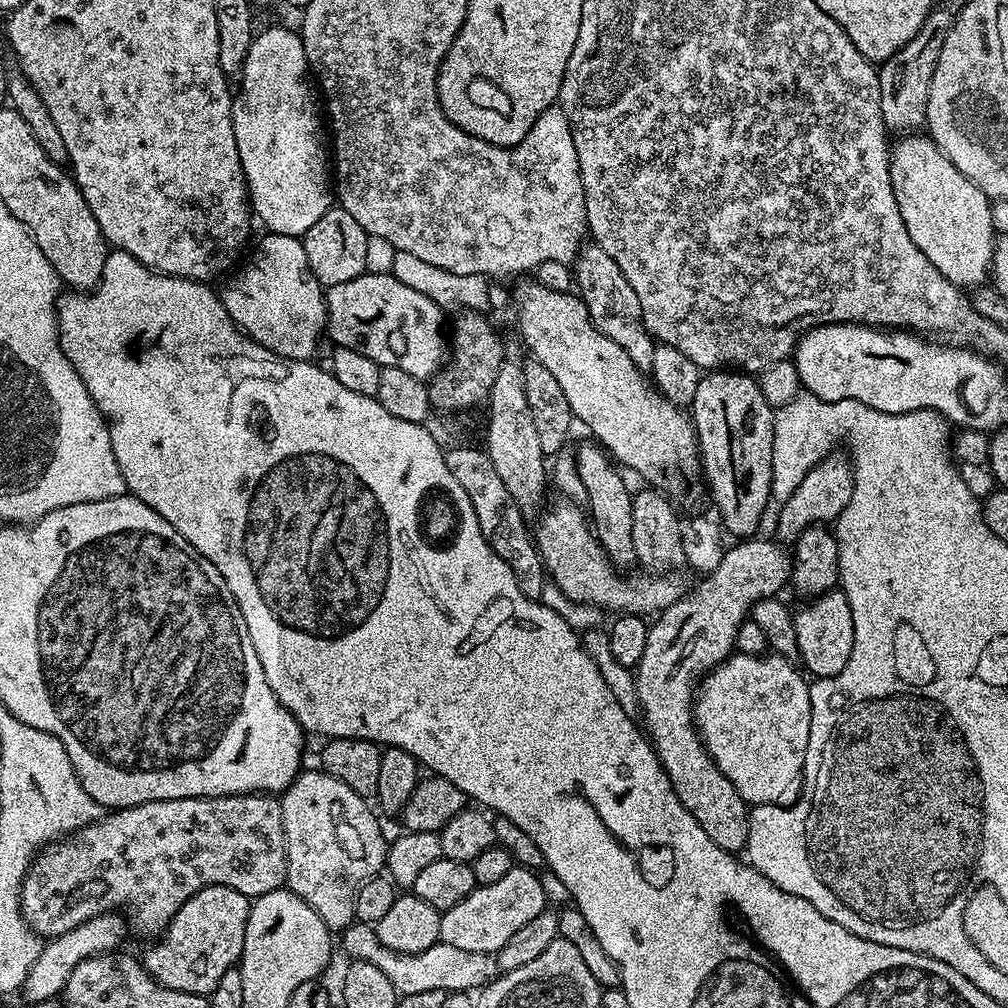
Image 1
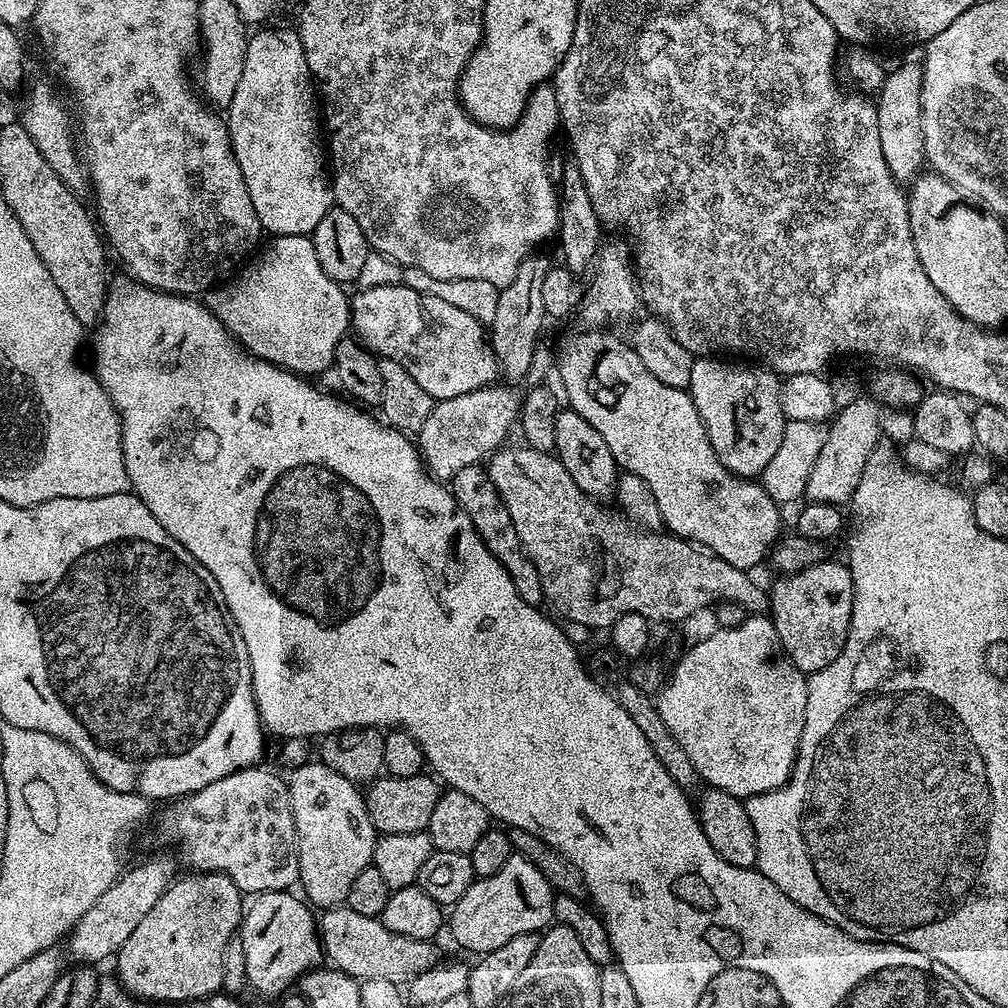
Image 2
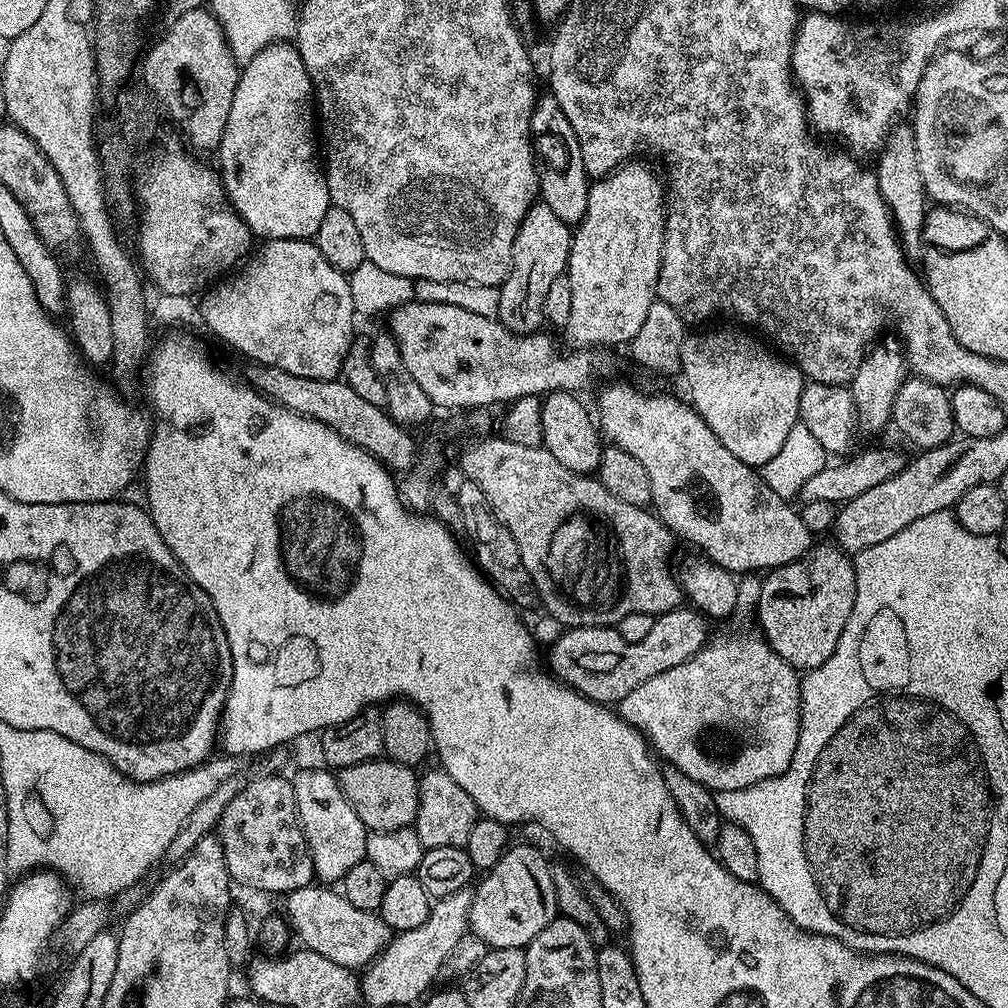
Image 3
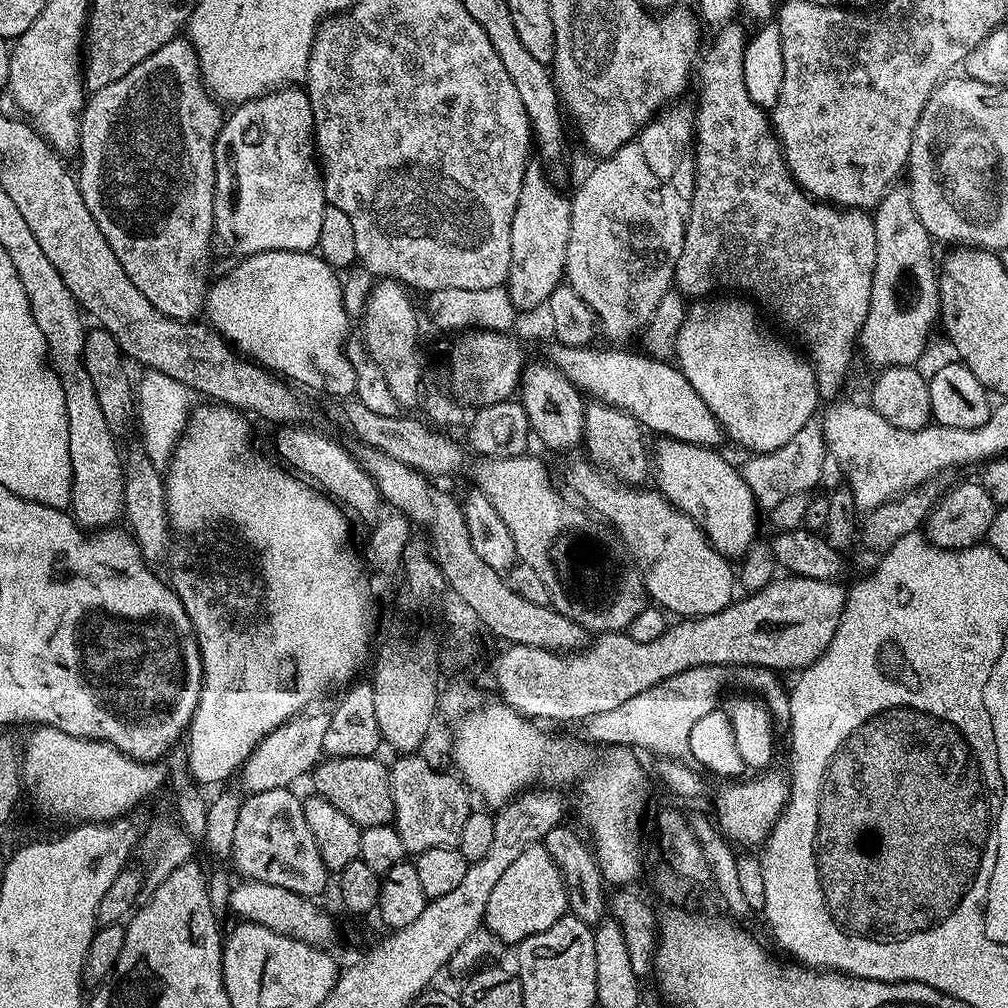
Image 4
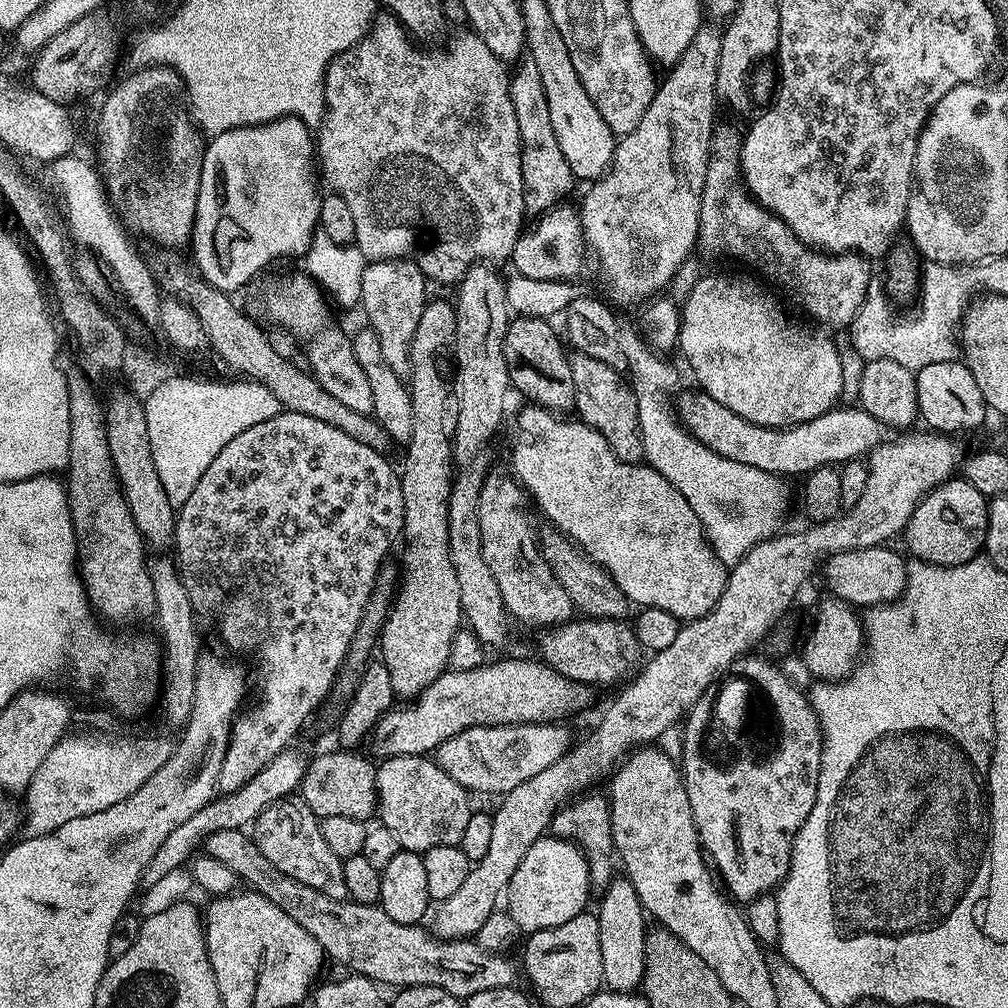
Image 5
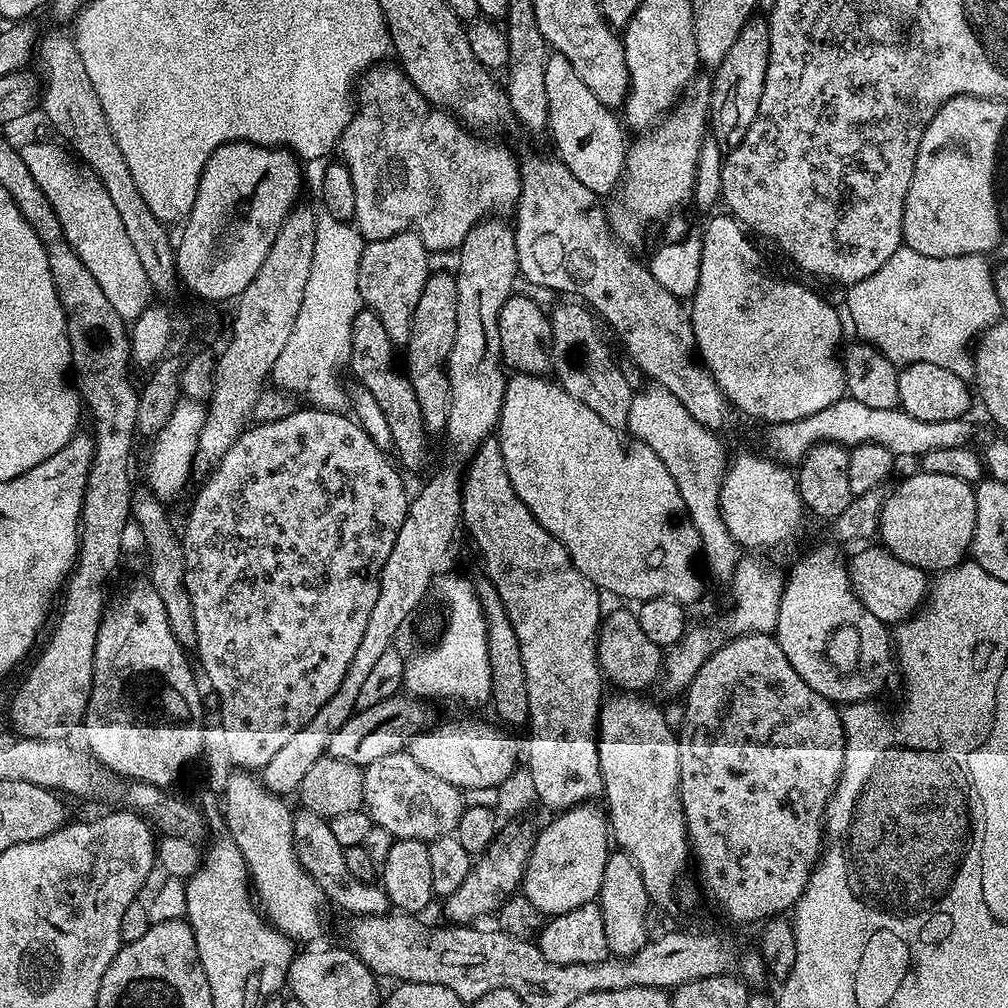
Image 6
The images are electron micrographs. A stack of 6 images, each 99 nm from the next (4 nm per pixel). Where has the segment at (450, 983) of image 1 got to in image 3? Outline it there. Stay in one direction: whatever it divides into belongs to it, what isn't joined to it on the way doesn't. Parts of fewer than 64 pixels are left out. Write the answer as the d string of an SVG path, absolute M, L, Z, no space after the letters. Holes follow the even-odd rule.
M311 884L287 893L285 917L293 935L298 936L307 951L320 954L343 968L362 970L376 959L392 937L381 917L374 912L359 910L339 891Z

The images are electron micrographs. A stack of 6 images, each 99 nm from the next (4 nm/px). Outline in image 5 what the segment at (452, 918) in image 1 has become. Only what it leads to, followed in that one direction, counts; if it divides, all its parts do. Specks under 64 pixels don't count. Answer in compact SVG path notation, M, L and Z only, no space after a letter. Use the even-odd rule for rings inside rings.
M545 834L526 850L526 858L518 862L514 878L508 883L506 911L518 922L521 933L541 932L562 922L570 922L579 912L589 907L588 896L592 883L584 853L570 840Z

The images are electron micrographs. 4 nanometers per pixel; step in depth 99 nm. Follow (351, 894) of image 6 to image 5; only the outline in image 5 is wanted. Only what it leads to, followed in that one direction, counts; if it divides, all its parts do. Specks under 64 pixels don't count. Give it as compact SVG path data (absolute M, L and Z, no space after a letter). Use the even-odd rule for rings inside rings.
M285 798L274 802L254 822L254 839L262 858L270 862L286 878L294 878L294 882L302 882L302 886L314 886L314 890L322 890L322 894L330 894L330 898L348 899L346 878L344 877L344 861L322 838L320 820L306 806L302 798Z

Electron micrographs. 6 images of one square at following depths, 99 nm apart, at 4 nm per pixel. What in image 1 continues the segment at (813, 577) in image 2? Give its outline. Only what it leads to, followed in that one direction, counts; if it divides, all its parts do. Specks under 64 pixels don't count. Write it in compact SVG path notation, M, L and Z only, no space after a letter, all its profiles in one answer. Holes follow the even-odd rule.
M833 590L805 604L808 605L800 613L797 611L792 618L794 634L798 638L799 663L805 669L808 667L813 672L811 675L816 678L838 674L846 667L846 662L850 662L850 650L854 650L854 614L850 614L850 602L842 590Z

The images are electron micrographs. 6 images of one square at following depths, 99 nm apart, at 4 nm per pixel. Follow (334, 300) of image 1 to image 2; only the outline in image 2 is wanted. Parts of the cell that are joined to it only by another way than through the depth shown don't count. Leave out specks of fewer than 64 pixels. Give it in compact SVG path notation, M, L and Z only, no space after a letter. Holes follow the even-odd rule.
M403 283L360 288L357 293L350 300L350 328L355 339L375 352L377 357L398 362L398 366L402 366L402 370L406 370L406 374L410 374L410 378L414 378L414 382L418 382L418 386L422 386L433 401L467 394L491 385L497 379L498 361L492 353L485 325L466 314L466 311L442 302L441 298L416 293Z

